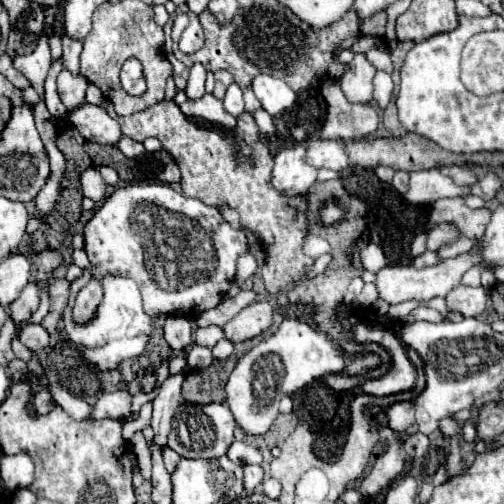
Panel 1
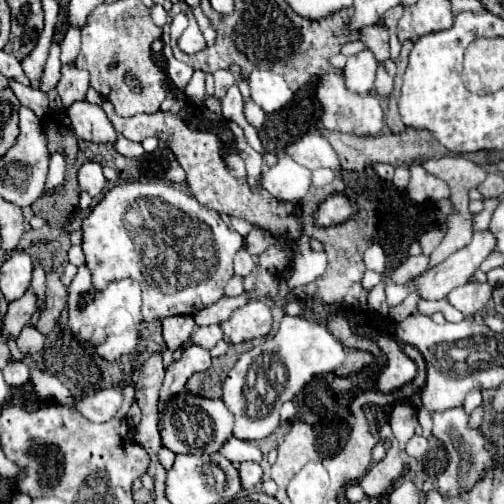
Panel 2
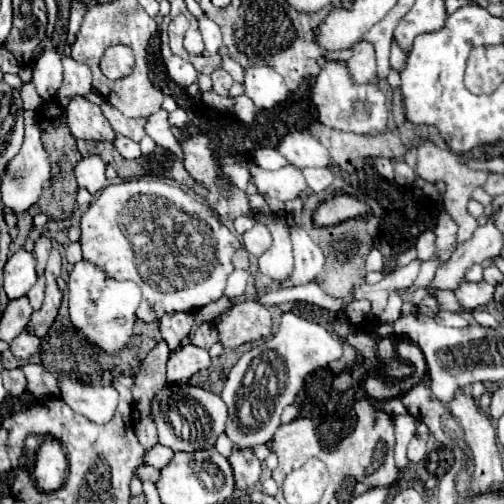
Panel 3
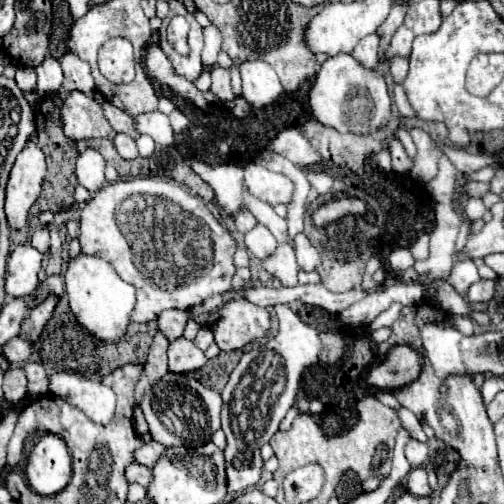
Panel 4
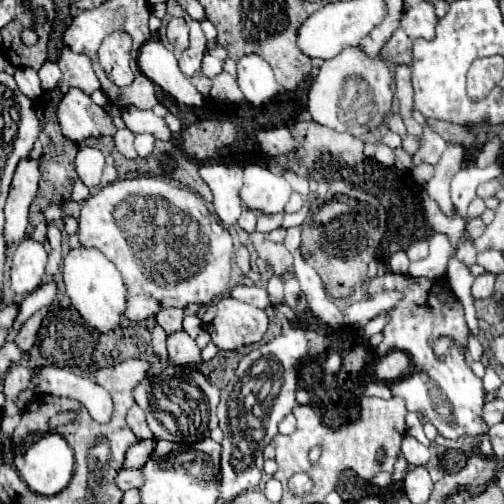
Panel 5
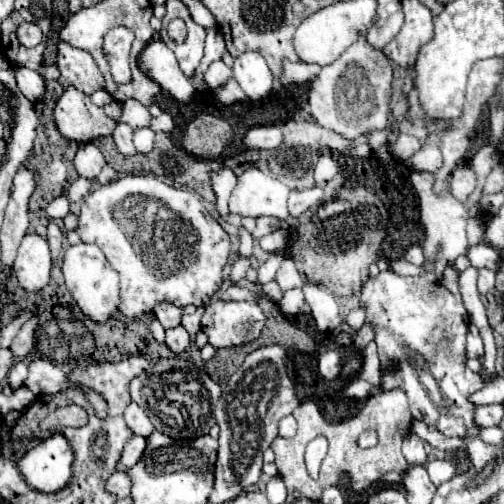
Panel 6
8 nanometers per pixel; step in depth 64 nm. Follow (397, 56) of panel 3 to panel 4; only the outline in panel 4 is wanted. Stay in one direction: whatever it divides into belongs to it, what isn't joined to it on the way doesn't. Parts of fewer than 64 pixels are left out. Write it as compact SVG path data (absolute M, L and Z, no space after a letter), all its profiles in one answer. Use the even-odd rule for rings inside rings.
M392 58L390 60L390 72L392 72L394 82L404 84L404 80L408 76L408 60L406 58Z

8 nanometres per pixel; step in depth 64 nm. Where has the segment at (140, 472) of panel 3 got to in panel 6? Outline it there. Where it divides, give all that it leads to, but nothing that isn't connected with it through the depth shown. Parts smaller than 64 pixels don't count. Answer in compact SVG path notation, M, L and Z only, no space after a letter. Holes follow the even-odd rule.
M114 472L106 482L104 482L106 492L110 492L112 496L116 496L118 500L126 498L130 494L130 480L126 476L126 472Z

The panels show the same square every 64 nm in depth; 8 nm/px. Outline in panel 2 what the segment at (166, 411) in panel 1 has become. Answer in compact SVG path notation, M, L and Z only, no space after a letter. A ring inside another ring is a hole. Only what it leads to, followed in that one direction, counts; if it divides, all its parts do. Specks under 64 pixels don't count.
M196 344L186 346L182 356L178 360L174 360L166 370L166 378L164 378L164 384L160 390L158 410L162 412L162 402L166 402L170 396L184 392L186 382L192 374L204 372L208 368L210 368L210 352L206 348L196 346Z

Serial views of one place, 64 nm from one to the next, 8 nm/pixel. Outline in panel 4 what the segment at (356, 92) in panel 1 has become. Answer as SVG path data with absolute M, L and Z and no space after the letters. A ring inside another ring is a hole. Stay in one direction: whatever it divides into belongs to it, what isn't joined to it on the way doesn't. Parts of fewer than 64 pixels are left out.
M374 32L356 44L356 48L352 50L352 56L360 60L366 68L376 68L380 62L378 46L380 46L380 36Z

